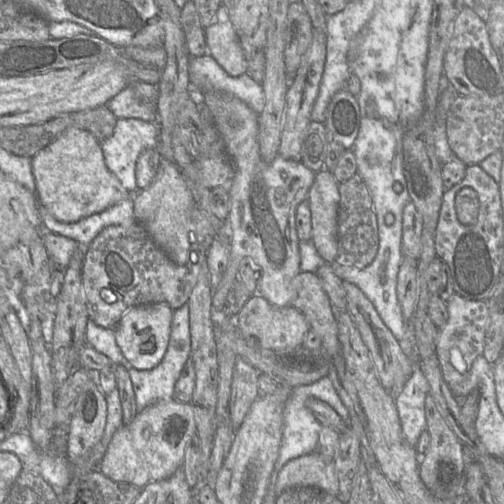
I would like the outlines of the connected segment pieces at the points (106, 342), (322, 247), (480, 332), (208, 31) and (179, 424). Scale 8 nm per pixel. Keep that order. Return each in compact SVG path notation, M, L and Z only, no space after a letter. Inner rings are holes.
M88 320L85 330L85 342L104 354L114 365L122 365L129 371L135 369L123 356L115 340L114 328L103 328Z
M332 171L316 172L306 198L311 210L310 240L327 264L334 262L338 252L339 185Z
M456 294L451 295L446 304L449 318L442 328L438 328L435 353L443 378L452 390L467 378L467 373L459 372L452 364L452 349L461 351L469 368L477 357L483 356L485 334L489 323L489 307L484 300L468 300Z
M221 6L213 24L204 29L207 54L211 55L227 74L237 77L246 73L247 61L238 36L224 6Z
M175 398L158 401L138 411L129 423L123 423L115 431L97 469L114 481L125 482L138 487L166 479L181 469L186 446L196 433L193 408L190 404L182 403Z

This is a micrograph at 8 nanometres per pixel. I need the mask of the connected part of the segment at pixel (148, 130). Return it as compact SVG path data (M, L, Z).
M120 118L117 120L114 132L111 137L101 141L101 149L107 168L113 173L121 185L128 192L136 192L136 196L140 191L137 190L136 179L135 179L135 165L139 155L146 149L157 148L157 127L154 123L143 121L137 118Z

